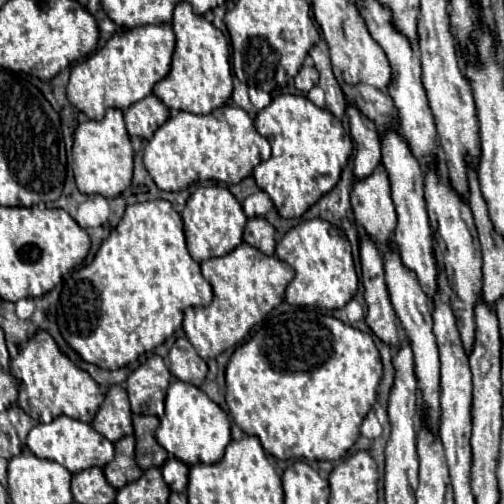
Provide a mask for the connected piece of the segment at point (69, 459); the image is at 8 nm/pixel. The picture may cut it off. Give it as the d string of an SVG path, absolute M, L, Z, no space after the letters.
M58 416L50 424L34 426L28 434L26 444L38 458L54 460L54 462L62 464L64 468L68 468L72 474L92 468L92 466L104 468L110 460L114 460L114 444L110 440L106 440L102 434L94 432L94 428L90 424L84 424L84 422L68 418L68 416Z

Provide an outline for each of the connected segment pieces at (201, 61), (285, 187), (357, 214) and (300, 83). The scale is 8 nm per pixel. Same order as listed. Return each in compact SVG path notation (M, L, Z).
M178 2L174 8L172 28L176 34L176 50L166 78L154 86L154 94L170 110L186 110L192 114L210 114L214 108L226 104L232 96L230 48L224 34L204 16L192 12L188 2Z
M280 94L256 114L256 130L268 138L272 156L253 171L256 184L274 200L282 218L300 218L320 196L330 192L352 154L352 140L342 122L318 108L304 94Z
M378 164L370 176L354 180L350 200L356 224L364 228L374 242L392 240L396 212L390 198L390 182L382 164Z
M302 66L298 76L294 76L294 84L300 92L308 92L312 86L318 84L318 70L314 66Z

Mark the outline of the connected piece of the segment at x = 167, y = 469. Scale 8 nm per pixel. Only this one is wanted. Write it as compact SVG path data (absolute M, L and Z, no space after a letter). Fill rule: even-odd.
M168 458L166 464L162 466L162 474L166 484L174 490L174 492L184 492L186 484L188 484L188 466L178 460L178 458Z

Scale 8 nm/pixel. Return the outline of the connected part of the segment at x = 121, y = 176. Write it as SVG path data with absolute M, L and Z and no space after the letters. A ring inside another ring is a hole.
M108 108L102 120L86 120L74 134L74 178L82 194L102 194L114 198L122 194L132 180L132 144L124 126L122 110Z

